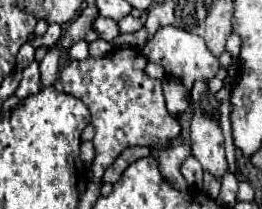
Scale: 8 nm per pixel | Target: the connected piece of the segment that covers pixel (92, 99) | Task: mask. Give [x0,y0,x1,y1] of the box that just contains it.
[62,48,180,186]

